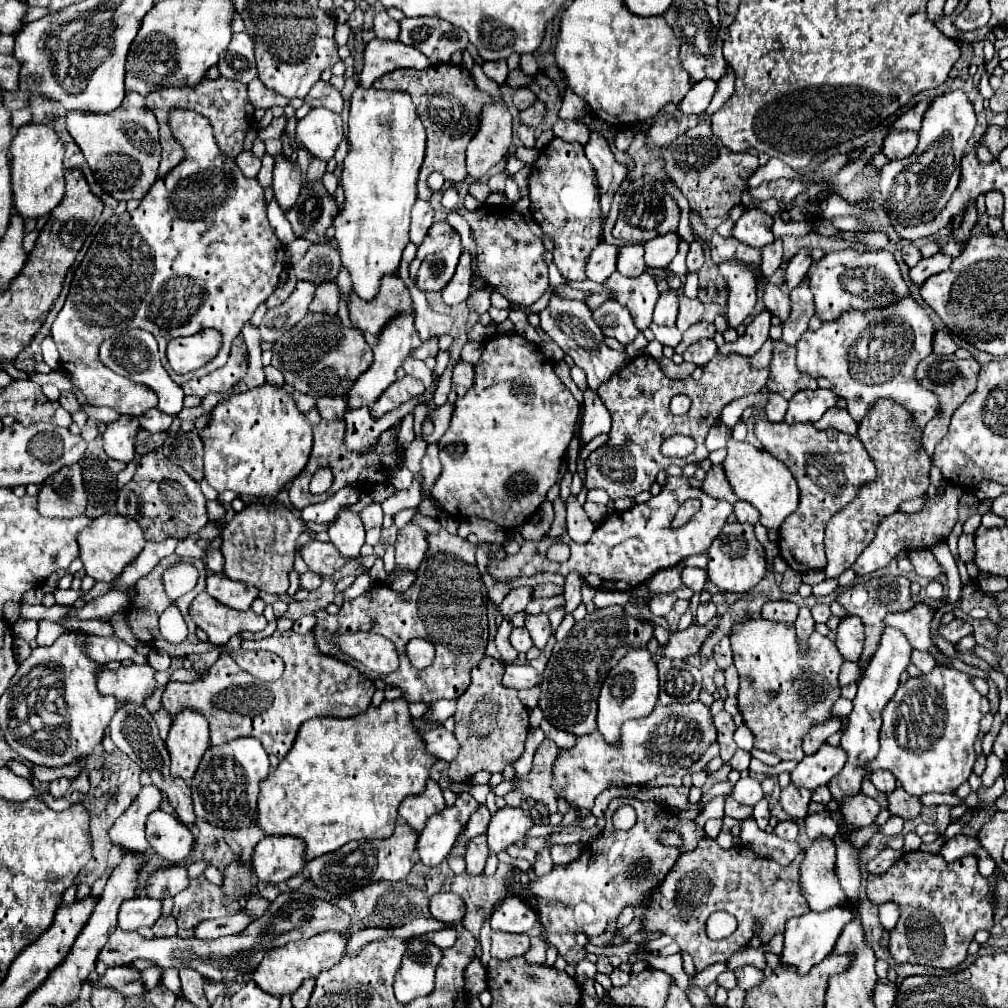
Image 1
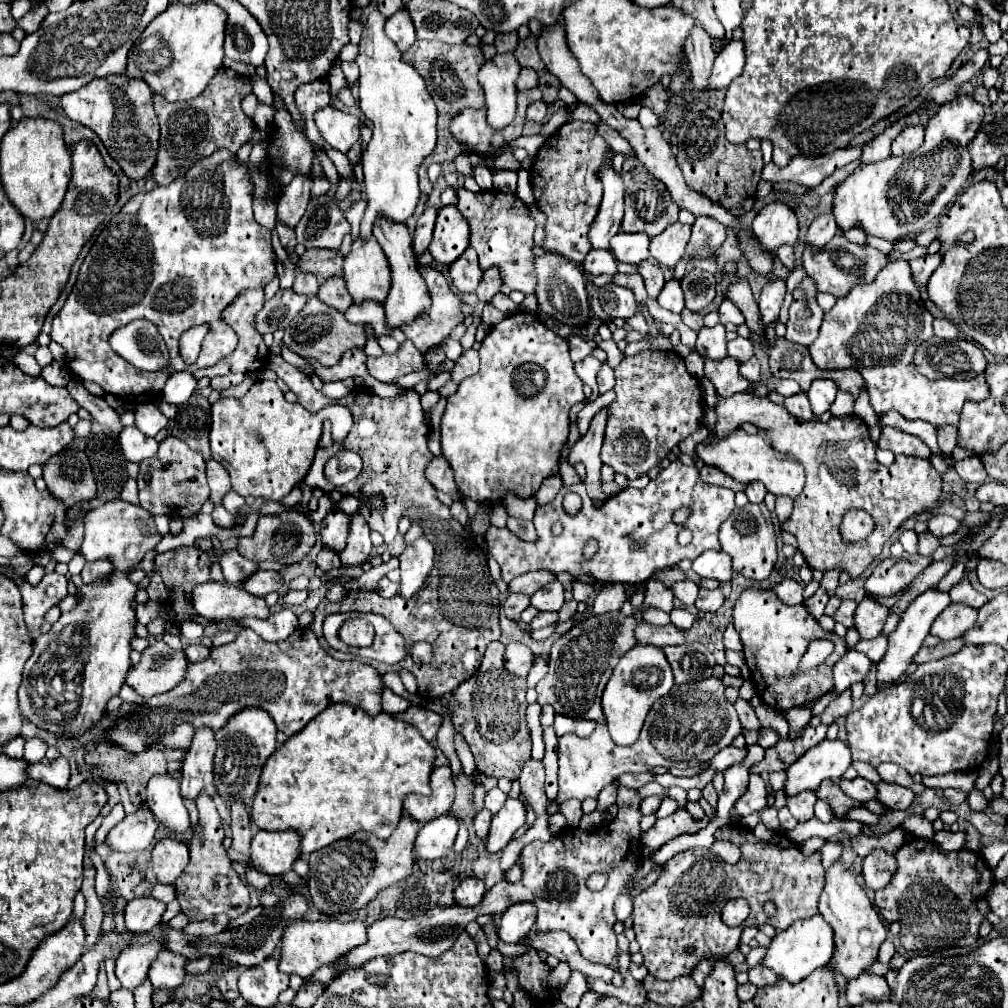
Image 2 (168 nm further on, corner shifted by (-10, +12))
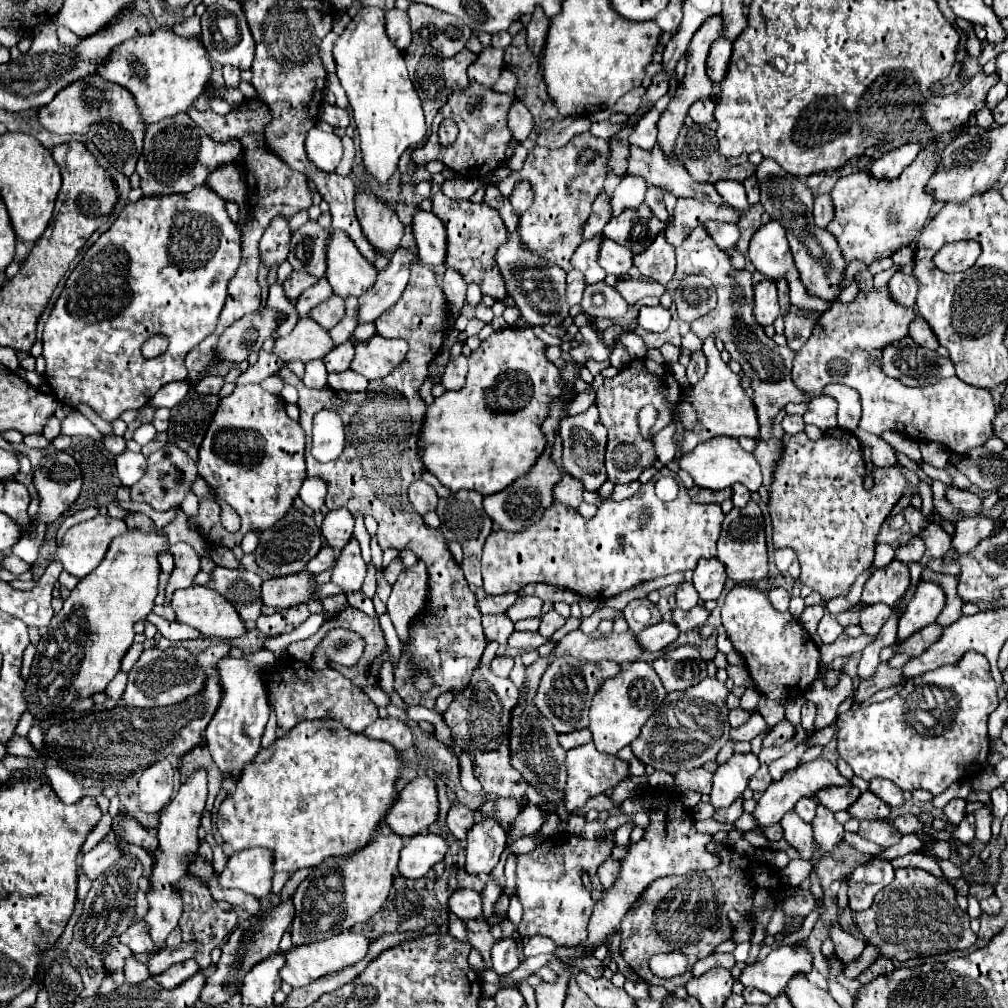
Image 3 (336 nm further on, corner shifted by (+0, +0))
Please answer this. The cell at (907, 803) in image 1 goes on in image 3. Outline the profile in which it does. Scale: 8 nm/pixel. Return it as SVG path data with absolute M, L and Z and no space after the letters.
M870 790L864 792L854 806L850 806L848 814L856 820L884 820L890 816L890 806L886 806L876 794Z

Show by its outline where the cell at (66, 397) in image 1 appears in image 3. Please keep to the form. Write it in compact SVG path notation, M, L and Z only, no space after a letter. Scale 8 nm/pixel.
M106 436L104 438L104 446L112 452L112 454L122 454L126 450L126 440L120 436Z

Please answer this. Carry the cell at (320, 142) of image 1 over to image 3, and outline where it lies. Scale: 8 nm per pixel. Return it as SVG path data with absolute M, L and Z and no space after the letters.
M312 128L306 136L306 156L322 172L334 172L342 158L342 142L336 134Z

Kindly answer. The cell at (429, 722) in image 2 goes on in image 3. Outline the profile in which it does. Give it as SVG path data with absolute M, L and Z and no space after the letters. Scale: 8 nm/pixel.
M378 718L364 730L364 734L372 740L384 740L392 744L400 752L414 746L412 730L402 720L396 720L396 718Z

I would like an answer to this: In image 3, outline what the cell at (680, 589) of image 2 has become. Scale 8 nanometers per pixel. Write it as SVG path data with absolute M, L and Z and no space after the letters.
M680 582L676 590L676 604L680 610L690 610L698 604L698 592L694 590L692 582Z

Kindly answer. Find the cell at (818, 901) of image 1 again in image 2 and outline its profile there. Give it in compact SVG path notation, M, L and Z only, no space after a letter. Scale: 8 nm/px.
M838 858L824 874L824 890L818 900L820 914L834 928L834 956L830 966L844 976L848 982L864 974L874 962L878 962L878 948L886 940L886 928L880 914L874 910L866 890L858 884L856 876L844 868L842 858Z

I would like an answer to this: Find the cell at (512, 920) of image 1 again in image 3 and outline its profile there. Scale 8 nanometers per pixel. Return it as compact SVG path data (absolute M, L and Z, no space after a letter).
M504 938L494 944L492 948L492 970L498 974L508 974L520 966L518 954L516 954L516 942L512 938Z

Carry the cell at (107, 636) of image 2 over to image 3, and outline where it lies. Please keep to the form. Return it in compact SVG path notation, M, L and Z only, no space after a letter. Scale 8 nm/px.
M128 530L116 536L100 566L82 578L64 600L64 608L54 614L48 634L36 646L30 680L26 682L28 710L36 712L36 718L60 714L62 706L72 700L104 692L118 674L120 662L134 642L134 624L154 608L160 576L158 556L168 550L168 544L168 536L162 532Z

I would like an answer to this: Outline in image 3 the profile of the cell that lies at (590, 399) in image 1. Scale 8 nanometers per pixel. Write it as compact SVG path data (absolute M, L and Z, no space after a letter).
M564 474L560 484L554 488L554 500L562 502L564 506L570 506L570 508L578 508L580 502L582 502L582 482L572 478L570 474Z

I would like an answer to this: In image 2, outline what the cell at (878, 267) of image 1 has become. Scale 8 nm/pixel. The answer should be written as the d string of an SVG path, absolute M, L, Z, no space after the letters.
M834 236L828 246L824 246L824 250L812 250L812 248L804 248L804 256L802 256L802 266L806 270L806 274L816 282L818 292L826 292L832 294L836 298L842 298L844 294L848 294L852 290L852 286L860 284L860 282L872 282L876 280L876 274L880 270L884 270L884 266L888 266L890 262L890 254L884 254L876 248L872 248L870 244L852 244L842 236Z

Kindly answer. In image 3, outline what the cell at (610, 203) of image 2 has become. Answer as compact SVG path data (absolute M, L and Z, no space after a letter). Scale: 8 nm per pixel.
M596 236L590 242L582 242L578 246L578 250L574 252L574 258L570 260L572 268L576 268L576 270L580 270L584 274L586 284L594 284L594 282L600 282L600 280L606 278L606 272L596 262L600 240L602 240L602 236Z

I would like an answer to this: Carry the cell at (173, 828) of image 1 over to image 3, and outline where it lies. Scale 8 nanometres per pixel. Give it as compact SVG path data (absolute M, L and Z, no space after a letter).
M170 760L156 762L146 768L140 778L140 808L144 812L160 812L172 796L174 766Z

